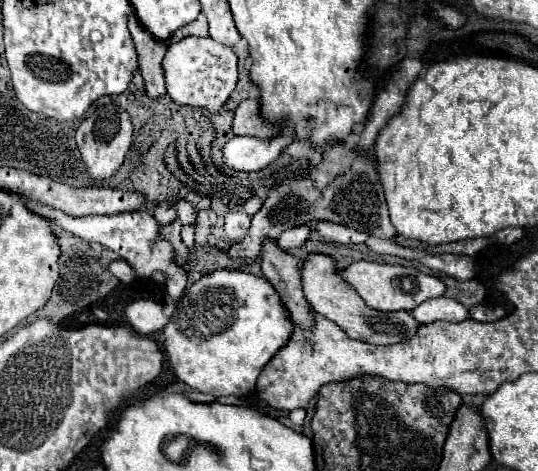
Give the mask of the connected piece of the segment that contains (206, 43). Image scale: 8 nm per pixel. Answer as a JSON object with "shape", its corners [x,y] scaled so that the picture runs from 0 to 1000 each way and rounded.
{"shape":[[[349,76],[320,98],[312,98],[309,119],[301,127],[305,161],[309,161],[309,200],[327,221],[379,229],[390,242],[405,242],[413,221],[424,212],[428,195],[439,187],[442,170],[442,123],[428,98],[405,93],[394,81]]]}

